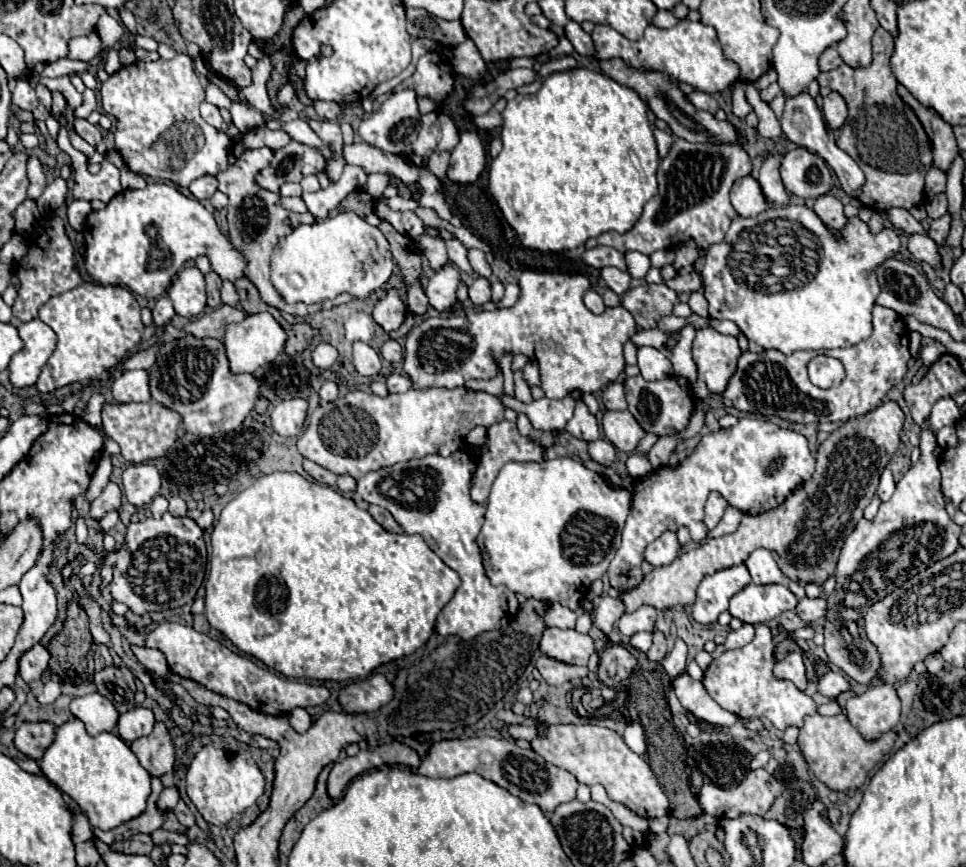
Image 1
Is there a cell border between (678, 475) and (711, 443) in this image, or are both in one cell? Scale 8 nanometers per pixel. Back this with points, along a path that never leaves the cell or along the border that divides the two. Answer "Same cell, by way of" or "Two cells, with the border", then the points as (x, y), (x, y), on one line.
Same cell, by way of (697, 457)

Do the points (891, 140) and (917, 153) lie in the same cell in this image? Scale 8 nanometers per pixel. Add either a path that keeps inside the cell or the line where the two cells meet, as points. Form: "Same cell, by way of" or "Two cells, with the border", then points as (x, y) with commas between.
Same cell, by way of (904, 149)

